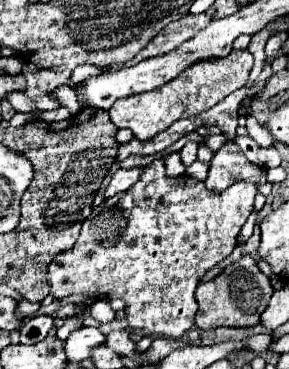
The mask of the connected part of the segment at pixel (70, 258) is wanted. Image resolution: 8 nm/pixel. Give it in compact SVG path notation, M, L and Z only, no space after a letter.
M156 158L154 162L150 162L148 166L144 166L142 170L142 178L126 192L122 194L114 194L114 198L106 198L100 206L96 206L92 210L92 214L86 218L86 222L82 224L82 232L80 232L80 238L78 242L74 244L72 250L66 250L62 254L56 254L48 266L48 282L50 282L50 294L60 300L60 298L66 298L66 296L90 296L90 298L104 299L111 302L114 299L124 300L126 302L126 322L130 324L130 328L134 330L142 330L146 334L160 334L162 338L180 338L182 334L186 334L192 326L194 326L194 314L198 310L198 304L196 304L196 298L194 298L194 290L196 286L200 284L200 280L204 278L204 274L208 270L212 270L214 266L218 266L226 256L232 254L232 250L236 248L238 244L238 234L240 234L240 228L244 226L244 222L248 220L250 212L254 210L254 196L256 196L256 184L250 184L250 182L236 182L232 184L228 190L222 190L222 192L212 192L204 186L204 182L192 178L192 176L176 176L176 178L170 178L166 176L164 172L164 162L162 158Z

